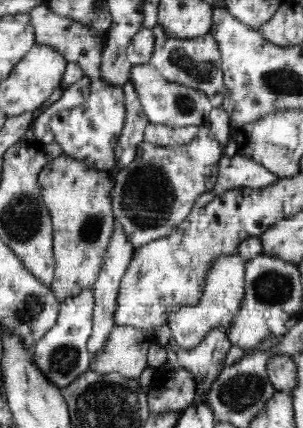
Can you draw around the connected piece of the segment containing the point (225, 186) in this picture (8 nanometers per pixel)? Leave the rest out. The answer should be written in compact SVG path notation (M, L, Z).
M240 154L222 158L217 182L209 192L204 192L195 199L194 206L203 208L216 196L231 189L239 187L265 189L269 185L275 185L280 179L280 175L269 172L262 164Z

